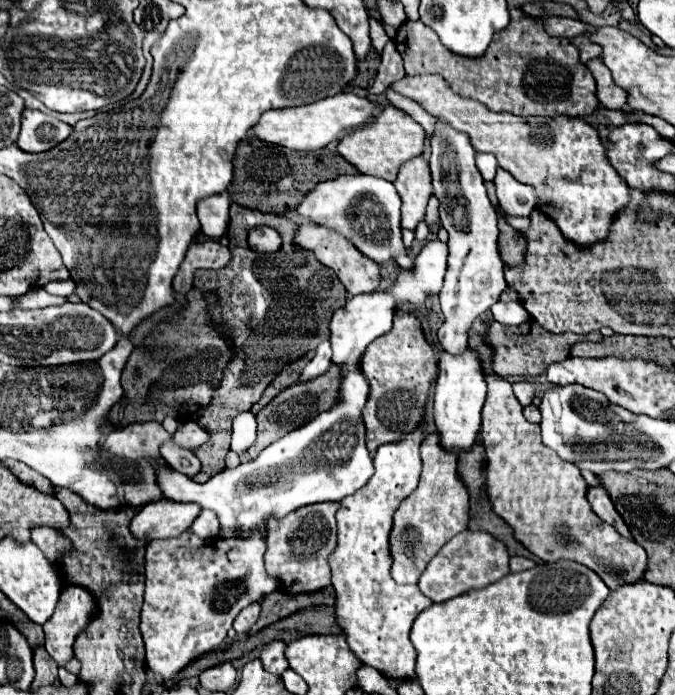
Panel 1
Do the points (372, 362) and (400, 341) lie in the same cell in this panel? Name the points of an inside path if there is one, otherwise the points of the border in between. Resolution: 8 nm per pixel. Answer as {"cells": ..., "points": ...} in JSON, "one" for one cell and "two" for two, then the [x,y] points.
{"cells":"one","points":[[380,344]]}

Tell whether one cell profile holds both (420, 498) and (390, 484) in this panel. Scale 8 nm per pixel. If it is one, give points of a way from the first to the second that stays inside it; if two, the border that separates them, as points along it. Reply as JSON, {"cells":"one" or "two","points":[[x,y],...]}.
{"cells":"two","points":[[392,529],[393,517],[401,501],[404,501],[405,497],[408,497],[417,488],[422,471],[421,455]]}

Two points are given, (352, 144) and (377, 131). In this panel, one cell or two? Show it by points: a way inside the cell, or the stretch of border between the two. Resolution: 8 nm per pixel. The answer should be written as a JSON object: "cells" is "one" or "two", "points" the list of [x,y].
{"cells":"one","points":[[364,133]]}

